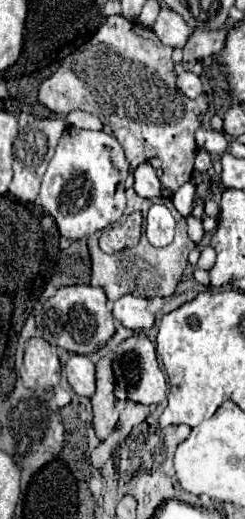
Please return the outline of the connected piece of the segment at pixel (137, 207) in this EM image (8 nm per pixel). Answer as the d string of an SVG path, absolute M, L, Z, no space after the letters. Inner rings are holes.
M128 189L126 191L126 199L128 199L128 211L126 213L132 213L132 211L148 211L148 207L152 203L164 203L162 199L154 197L154 199L142 199L134 193L134 189Z

